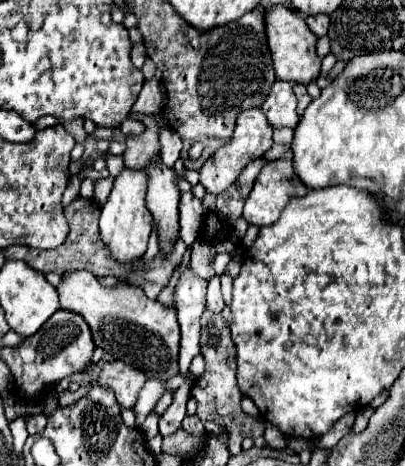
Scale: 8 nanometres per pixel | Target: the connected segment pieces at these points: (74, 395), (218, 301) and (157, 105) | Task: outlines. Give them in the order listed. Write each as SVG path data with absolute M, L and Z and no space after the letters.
M81 386L78 390L71 392L69 390L66 390L62 393L60 393L58 398L58 405L59 407L65 407L66 405L72 405L76 403L79 399L84 397L86 393L88 393L88 389L90 389L90 386Z
M212 277L208 281L206 308L214 311L214 313L221 313L224 309L224 299L222 299L222 293L220 293L220 277Z
M150 79L144 83L140 97L136 99L136 103L132 105L132 113L142 113L142 115L154 115L160 113L164 105L164 91L162 91L162 83L158 79Z

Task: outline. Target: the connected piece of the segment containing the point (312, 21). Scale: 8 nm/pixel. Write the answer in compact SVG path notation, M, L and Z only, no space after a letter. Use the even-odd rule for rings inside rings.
M320 13L320 15L310 15L310 17L306 19L306 23L308 23L308 27L310 27L312 33L316 33L318 37L322 37L322 35L326 35L326 31L328 31L330 17L324 15L324 13Z

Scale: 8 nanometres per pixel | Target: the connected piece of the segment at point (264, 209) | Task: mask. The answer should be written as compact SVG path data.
M292 159L268 161L244 205L244 219L256 227L272 225L292 197L306 195L308 187L294 171Z

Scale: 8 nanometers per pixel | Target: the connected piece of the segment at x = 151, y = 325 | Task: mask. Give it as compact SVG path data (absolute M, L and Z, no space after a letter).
M76 271L70 275L62 277L62 283L56 287L60 295L60 309L80 313L86 323L92 329L92 337L96 347L104 347L106 353L112 353L116 359L138 367L146 377L158 379L158 381L168 381L174 375L178 375L178 351L180 351L180 325L176 317L176 307L174 305L164 305L158 299L148 299L146 293L136 287L136 285L126 285L120 283L116 287L102 287L96 277L88 271Z

